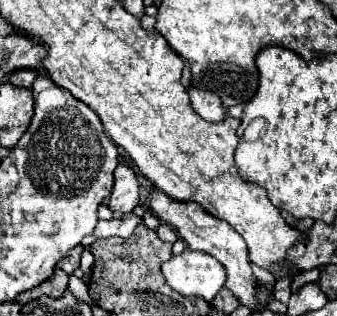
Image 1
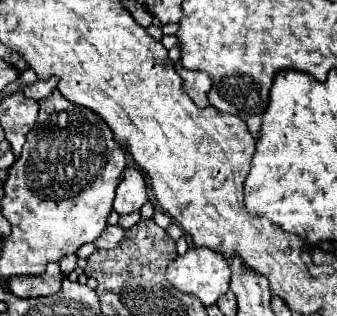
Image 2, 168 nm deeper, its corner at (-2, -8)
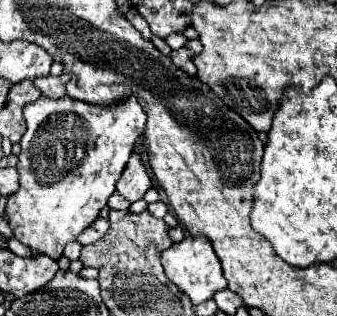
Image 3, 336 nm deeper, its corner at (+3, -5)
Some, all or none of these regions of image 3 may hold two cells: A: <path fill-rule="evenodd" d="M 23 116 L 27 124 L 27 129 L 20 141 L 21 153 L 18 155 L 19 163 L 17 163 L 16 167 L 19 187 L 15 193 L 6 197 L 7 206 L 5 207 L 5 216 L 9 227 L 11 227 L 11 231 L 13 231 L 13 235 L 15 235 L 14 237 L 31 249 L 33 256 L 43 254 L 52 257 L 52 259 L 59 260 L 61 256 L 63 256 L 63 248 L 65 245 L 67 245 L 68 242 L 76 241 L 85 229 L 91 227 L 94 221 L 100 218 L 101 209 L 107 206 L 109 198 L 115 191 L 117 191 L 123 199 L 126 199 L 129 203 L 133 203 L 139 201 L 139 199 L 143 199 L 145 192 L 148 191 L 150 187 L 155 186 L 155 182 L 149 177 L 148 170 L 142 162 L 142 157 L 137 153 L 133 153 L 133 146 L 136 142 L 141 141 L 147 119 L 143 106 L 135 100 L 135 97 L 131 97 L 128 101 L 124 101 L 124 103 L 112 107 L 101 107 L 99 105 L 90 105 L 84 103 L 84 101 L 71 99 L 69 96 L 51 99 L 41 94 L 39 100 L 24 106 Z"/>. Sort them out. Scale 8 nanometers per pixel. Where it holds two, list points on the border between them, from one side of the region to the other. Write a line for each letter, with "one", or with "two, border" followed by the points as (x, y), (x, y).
A: two, border (132, 152), (115, 183), (116, 190)

